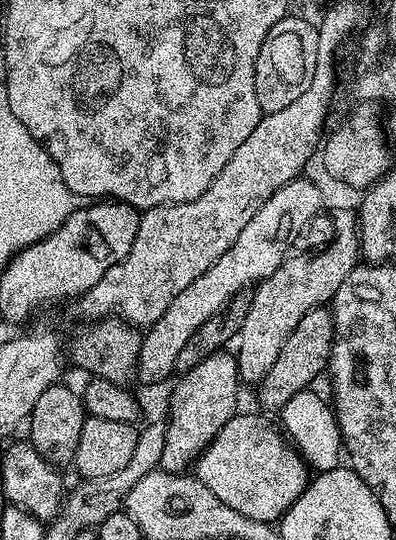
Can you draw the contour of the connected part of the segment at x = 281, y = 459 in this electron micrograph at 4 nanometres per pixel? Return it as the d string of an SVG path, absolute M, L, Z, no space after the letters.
M238 412L214 436L212 443L194 463L194 477L206 484L222 504L250 516L250 520L279 523L302 496L310 481L310 467L275 426L260 426L256 414Z

